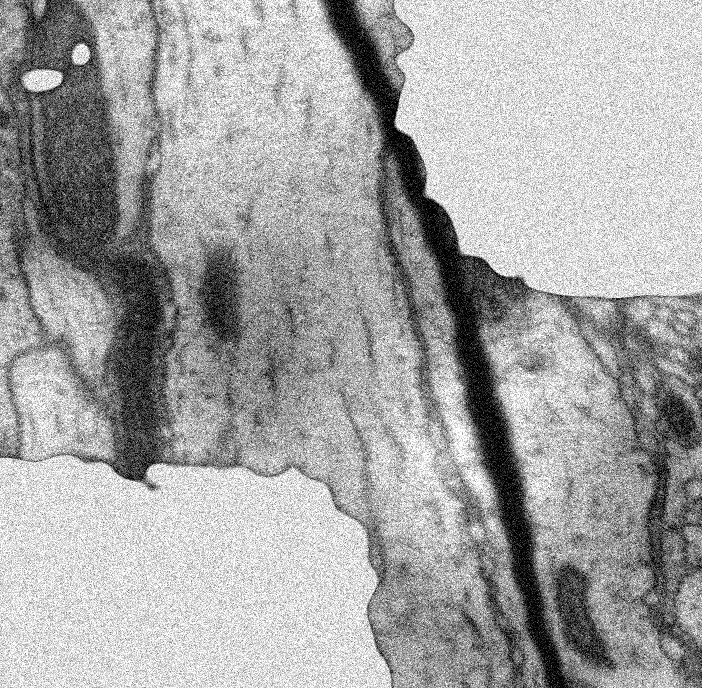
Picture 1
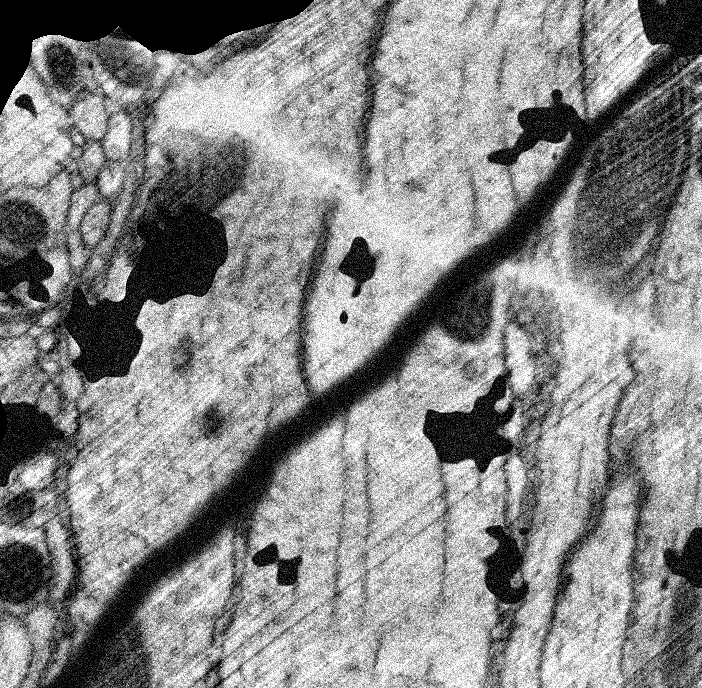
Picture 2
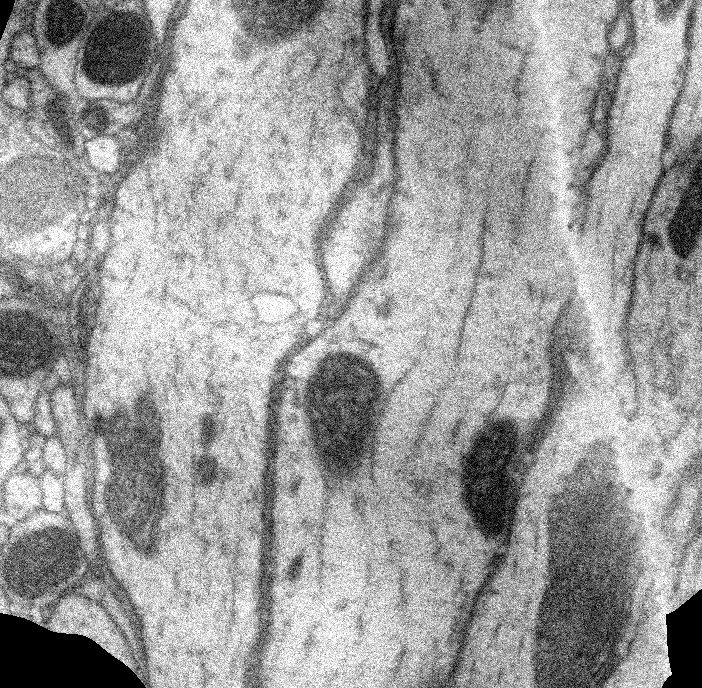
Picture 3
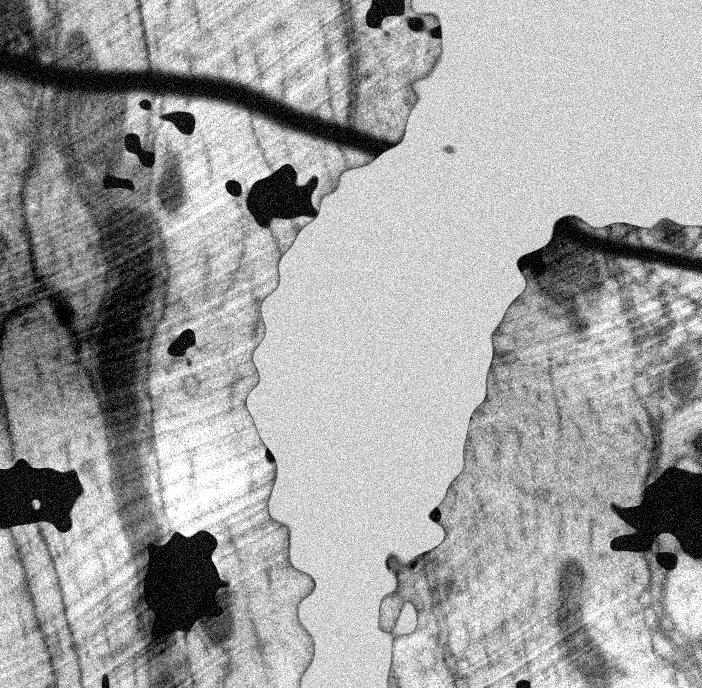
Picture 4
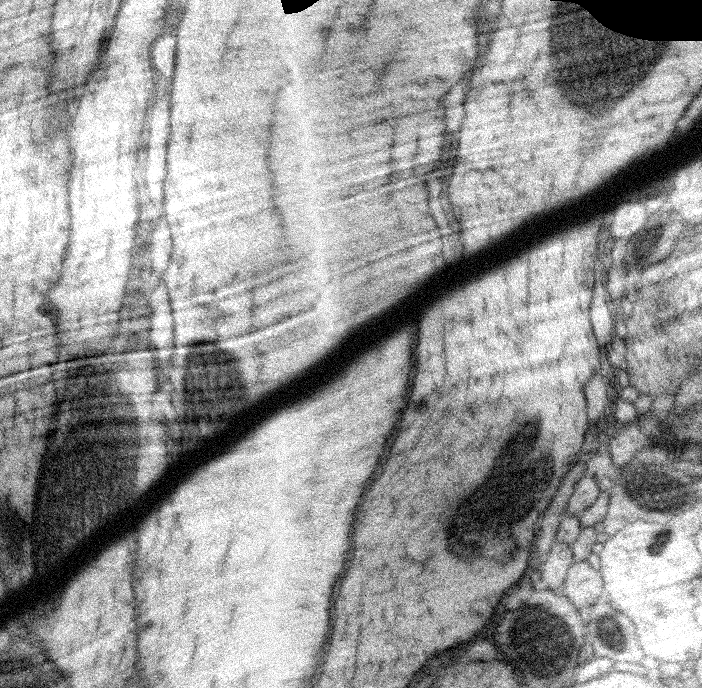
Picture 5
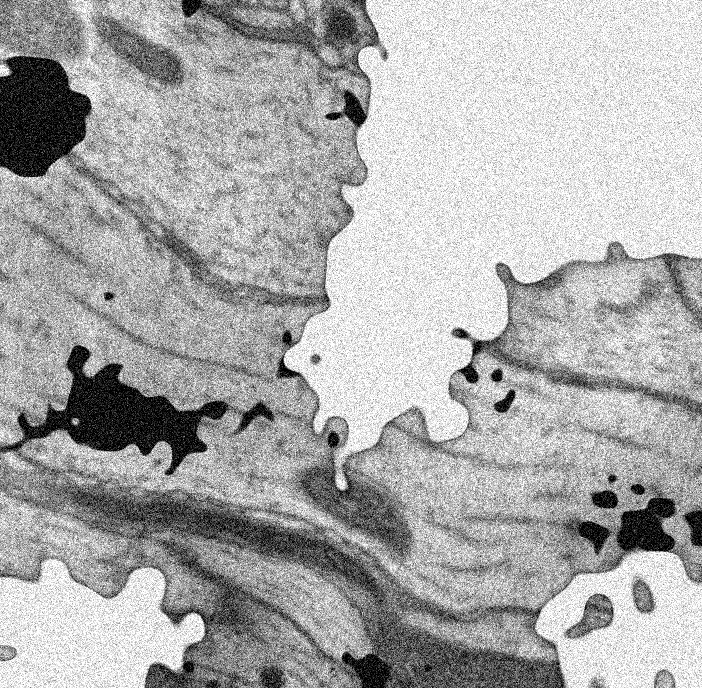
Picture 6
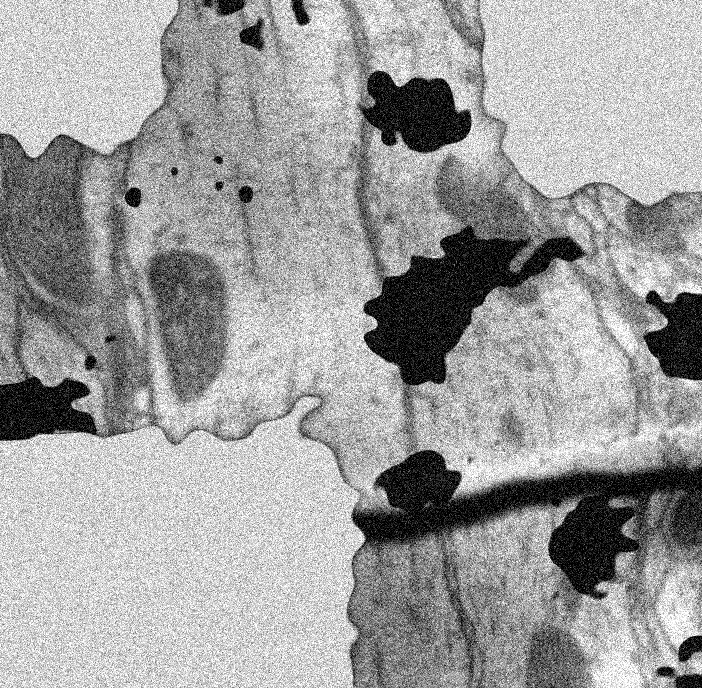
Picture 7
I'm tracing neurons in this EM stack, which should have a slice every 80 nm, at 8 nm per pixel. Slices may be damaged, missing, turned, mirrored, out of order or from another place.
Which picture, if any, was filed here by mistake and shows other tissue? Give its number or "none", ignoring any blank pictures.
none

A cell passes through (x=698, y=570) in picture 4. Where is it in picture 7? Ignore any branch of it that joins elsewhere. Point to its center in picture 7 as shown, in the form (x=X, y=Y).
(x=675, y=604)

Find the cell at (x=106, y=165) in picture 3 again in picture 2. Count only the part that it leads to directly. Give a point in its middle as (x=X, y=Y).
(x=38, y=474)

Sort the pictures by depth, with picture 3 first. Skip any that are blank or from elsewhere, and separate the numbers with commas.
3, 5, 2, 7, 6, 1, 4

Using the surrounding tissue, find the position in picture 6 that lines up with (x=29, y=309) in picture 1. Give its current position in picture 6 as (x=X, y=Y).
(x=332, y=664)

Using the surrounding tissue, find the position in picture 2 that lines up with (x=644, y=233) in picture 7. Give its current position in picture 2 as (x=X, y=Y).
(x=27, y=238)

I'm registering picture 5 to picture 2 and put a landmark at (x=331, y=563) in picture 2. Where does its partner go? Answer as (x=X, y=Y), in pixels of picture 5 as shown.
(x=356, y=128)

